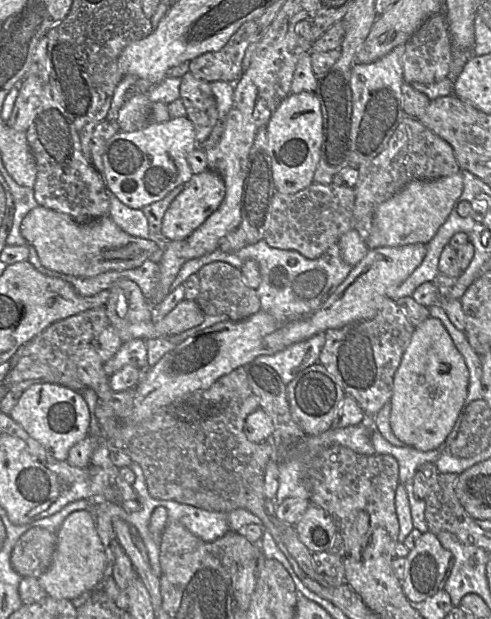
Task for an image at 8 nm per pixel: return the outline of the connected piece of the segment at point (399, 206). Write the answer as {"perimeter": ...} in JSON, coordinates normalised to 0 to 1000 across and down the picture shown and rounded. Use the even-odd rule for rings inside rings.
{"perimeter":[[[933,279],[886,291],[841,291],[766,338],[754,381],[752,402],[813,399],[833,394],[872,394],[908,357],[931,321],[943,310],[943,284]]]}

